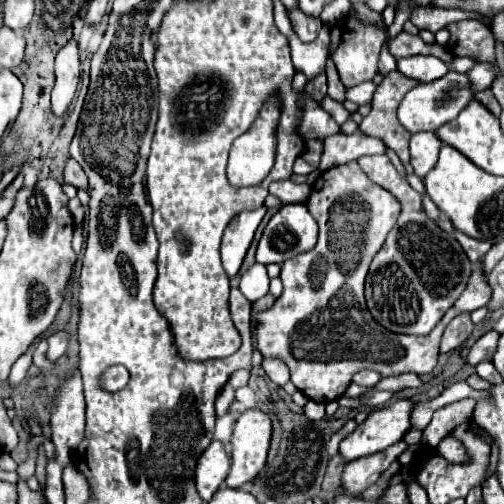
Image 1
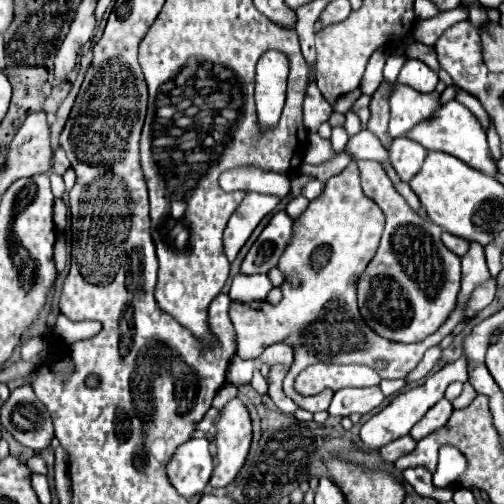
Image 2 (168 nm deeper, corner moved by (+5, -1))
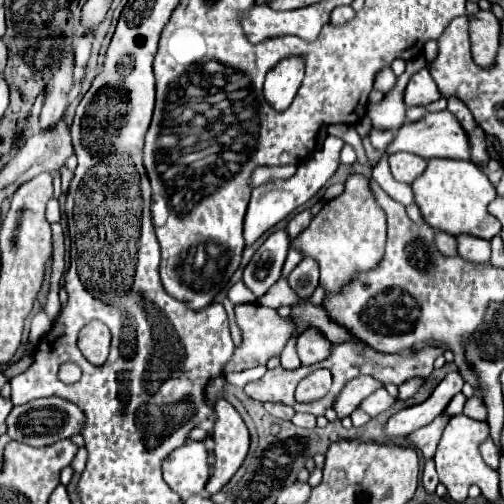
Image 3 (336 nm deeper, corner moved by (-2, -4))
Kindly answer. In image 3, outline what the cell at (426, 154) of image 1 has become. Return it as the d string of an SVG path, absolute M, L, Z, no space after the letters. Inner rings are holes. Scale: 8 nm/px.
M397 152L397 154L389 156L389 168L397 182L411 184L417 176L423 174L423 170L427 168L427 160L415 156L415 154Z

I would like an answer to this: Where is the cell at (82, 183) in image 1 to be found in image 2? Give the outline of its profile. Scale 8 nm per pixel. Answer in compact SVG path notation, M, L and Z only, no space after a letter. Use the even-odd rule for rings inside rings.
M58 149L58 151L54 153L54 173L64 175L68 169L70 169L70 161L68 161L68 157L66 157L66 153L64 153L62 149Z

